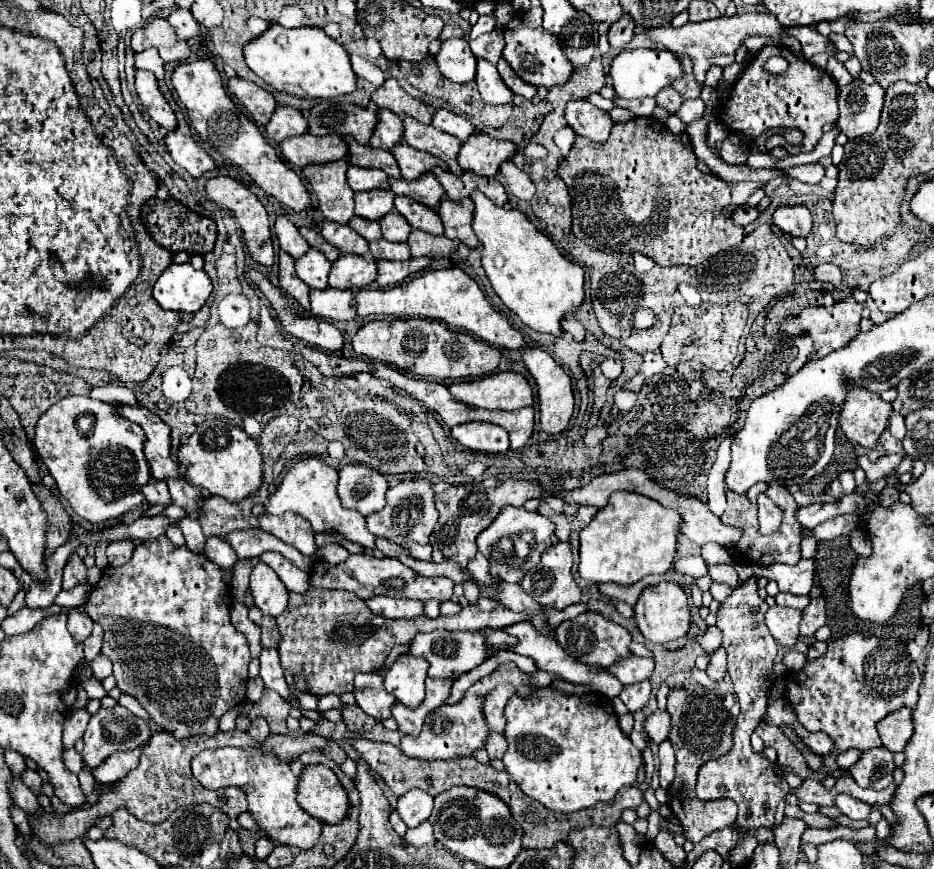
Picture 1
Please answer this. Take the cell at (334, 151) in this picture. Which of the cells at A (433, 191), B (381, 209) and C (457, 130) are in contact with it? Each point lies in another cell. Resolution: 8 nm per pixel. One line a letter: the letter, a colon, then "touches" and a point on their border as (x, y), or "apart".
A: apart
B: apart
C: apart

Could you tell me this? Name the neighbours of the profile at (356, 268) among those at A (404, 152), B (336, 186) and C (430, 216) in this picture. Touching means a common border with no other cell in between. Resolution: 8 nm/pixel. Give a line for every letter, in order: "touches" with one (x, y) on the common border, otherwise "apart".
A: apart
B: apart
C: apart

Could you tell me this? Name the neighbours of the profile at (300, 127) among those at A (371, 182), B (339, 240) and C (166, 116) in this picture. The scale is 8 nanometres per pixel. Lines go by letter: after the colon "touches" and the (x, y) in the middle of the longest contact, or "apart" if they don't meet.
A: apart
B: apart
C: apart

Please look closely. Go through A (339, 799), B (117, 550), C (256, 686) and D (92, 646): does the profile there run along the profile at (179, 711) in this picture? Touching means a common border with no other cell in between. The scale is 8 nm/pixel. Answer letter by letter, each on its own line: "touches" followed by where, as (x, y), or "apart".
A: apart
B: touches (126, 561)
C: touches (246, 690)
D: touches (103, 635)

